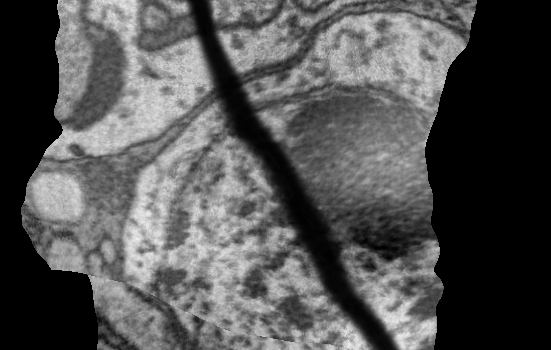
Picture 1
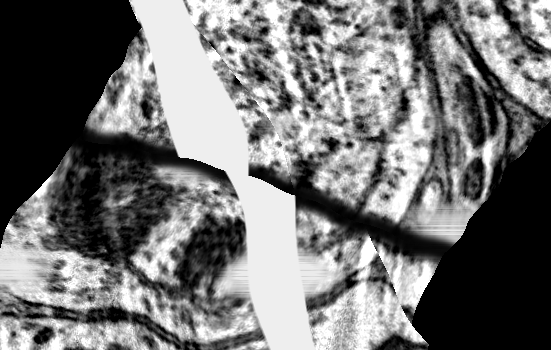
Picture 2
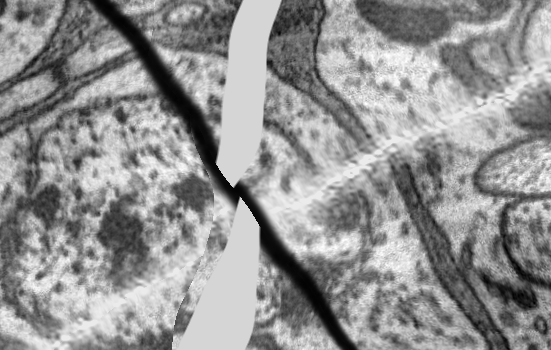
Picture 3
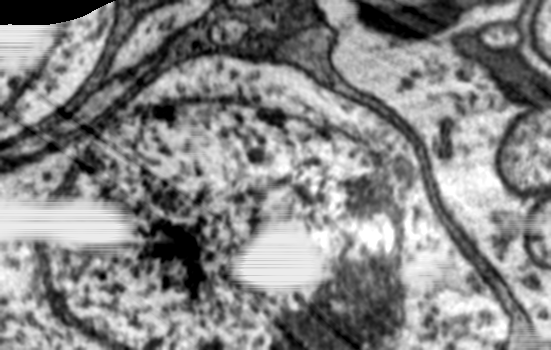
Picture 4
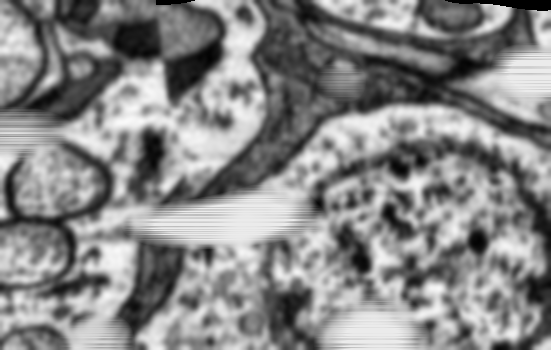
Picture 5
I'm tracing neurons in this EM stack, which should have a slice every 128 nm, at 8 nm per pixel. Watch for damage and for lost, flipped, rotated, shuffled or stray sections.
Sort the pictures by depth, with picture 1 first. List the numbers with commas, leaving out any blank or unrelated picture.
1, 2, 4, 3, 5

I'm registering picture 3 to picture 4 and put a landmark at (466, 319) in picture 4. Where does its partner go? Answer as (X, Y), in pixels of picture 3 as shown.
(438, 332)

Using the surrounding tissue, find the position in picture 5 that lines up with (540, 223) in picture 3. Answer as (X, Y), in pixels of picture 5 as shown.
(43, 244)

